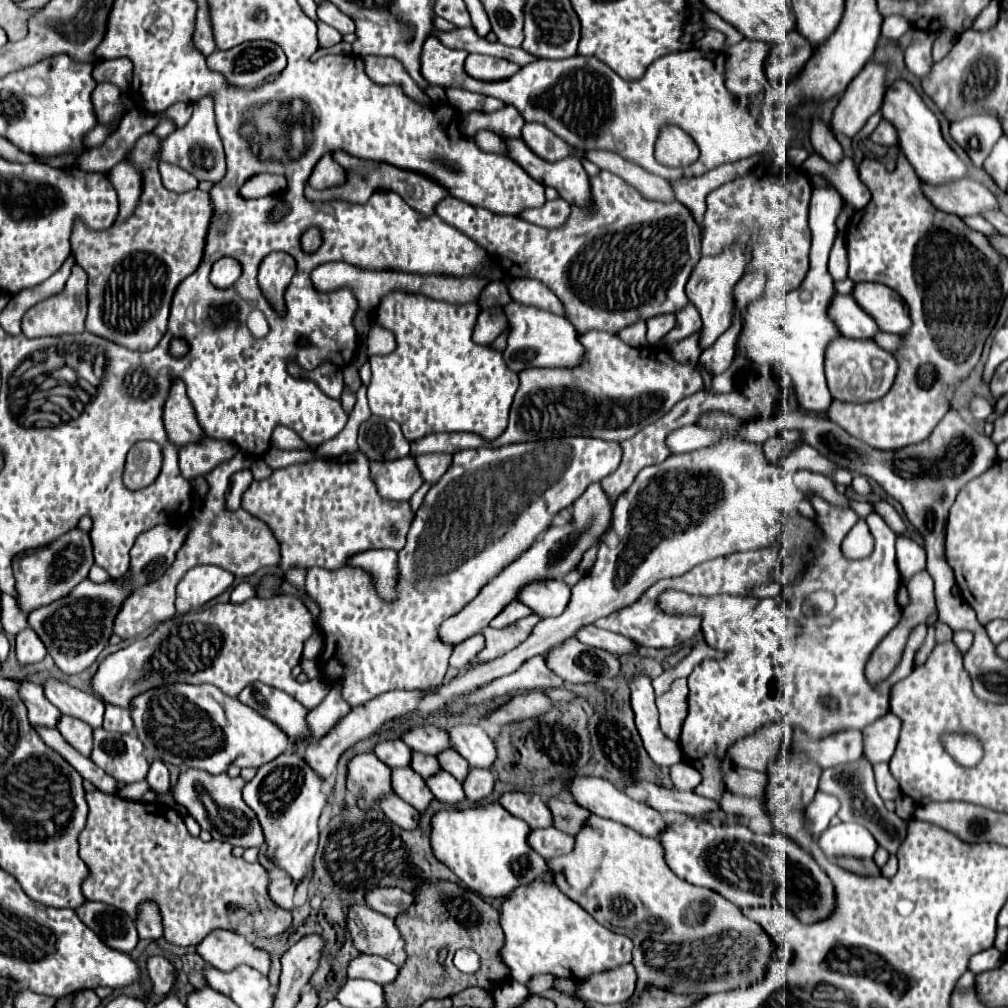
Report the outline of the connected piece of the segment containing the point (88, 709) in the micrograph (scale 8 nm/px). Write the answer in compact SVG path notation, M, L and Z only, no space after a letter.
M48 677L44 681L44 695L46 699L60 709L64 715L78 717L86 721L90 727L102 727L102 715L104 715L104 703L90 693L84 693L56 677Z

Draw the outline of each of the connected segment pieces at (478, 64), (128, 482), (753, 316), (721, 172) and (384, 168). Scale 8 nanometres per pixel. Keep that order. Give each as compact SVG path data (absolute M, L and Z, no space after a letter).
M468 55L466 59L466 73L470 77L482 79L482 81L500 81L512 77L520 65L498 59L498 57L488 57L488 55Z
M136 443L126 457L124 467L124 487L130 491L138 491L148 487L158 475L162 467L162 447L158 443Z
M816 189L810 201L810 271L802 285L780 295L762 295L746 305L742 313L742 331L736 339L736 353L752 363L768 363L774 369L786 371L794 381L798 405L806 411L822 413L833 401L824 379L824 347L838 335L838 329L828 319L828 303L834 295L832 277L826 271L828 253L836 237L836 217L842 209L842 197L836 189Z
M754 155L754 157L748 157L748 159L742 159L742 161L736 161L736 163L728 163L728 165L720 165L700 177L682 177L682 179L674 179L670 181L672 185L672 191L674 191L674 197L684 203L694 219L698 219L698 223L702 225L702 215L704 215L704 207L706 207L706 195L728 183L728 181L734 181L738 177L744 177L748 175L758 163L762 161L760 155Z
M336 151L334 153L334 161L346 171L346 181L342 185L336 185L336 187L328 187L324 191L316 191L312 189L310 185L306 187L306 193L314 195L316 199L320 201L328 201L328 199L344 199L344 201L352 201L352 203L366 203L368 197L374 193L374 191L393 191L398 193L412 209L420 211L422 215L430 215L434 213L432 207L436 207L436 199L442 199L442 197L448 197L446 189L442 189L438 183L434 183L432 179L424 177L424 175L418 175L418 173L410 173L410 171L402 171L402 169L396 169L392 165L386 165L386 163L376 163L376 161L364 161L364 159L356 159L356 157L348 157L344 151Z

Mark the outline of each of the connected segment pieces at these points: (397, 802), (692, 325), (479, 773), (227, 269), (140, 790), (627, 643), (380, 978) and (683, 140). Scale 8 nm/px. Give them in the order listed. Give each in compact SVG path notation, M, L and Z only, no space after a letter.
M388 793L388 795L382 795L378 799L378 807L380 811L390 819L394 821L396 825L408 829L408 827L416 827L416 819L420 817L416 809L412 809L408 803L404 803L398 795L394 793Z
M688 303L688 307L684 307L684 309L680 309L680 311L676 313L676 325L674 325L674 329L662 339L662 347L668 347L670 343L680 341L680 339L692 335L692 333L698 331L700 327L702 327L700 313L698 313L698 309L696 309L692 303Z
M470 767L466 779L462 781L466 799L472 801L472 803L480 803L484 797L488 797L488 795L492 793L494 781L496 781L496 777L492 775L490 769L476 769L476 767Z
M224 257L224 259L218 259L218 261L212 265L210 283L214 283L218 289L230 287L238 277L240 277L240 267L234 263L234 259Z
M140 781L140 783L132 783L132 785L122 787L122 789L118 791L118 797L130 799L130 801L140 801L140 797L142 797L144 793L148 793L148 791L150 791L148 785L146 785L144 781Z
M588 625L588 627L582 627L578 633L576 633L576 639L584 645L590 645L590 647L596 647L596 649L604 649L608 653L614 653L614 655L620 655L620 653L634 653L638 649L636 643L632 643L630 639L624 639L622 635L616 635L612 631L606 631L606 629L600 629L596 625Z
M358 955L348 963L348 977L352 979L370 979L374 983L390 983L396 979L396 965L380 959L378 955Z
M666 127L656 141L656 159L668 167L686 167L698 159L698 147L682 129Z

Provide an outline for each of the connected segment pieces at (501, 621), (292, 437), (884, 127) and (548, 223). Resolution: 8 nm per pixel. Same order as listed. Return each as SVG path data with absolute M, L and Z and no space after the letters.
M512 601L512 603L508 603L508 607L504 607L504 609L490 621L490 627L508 627L508 625L516 623L518 619L526 617L528 613L532 613L530 607L524 607L524 605L516 603L516 601Z
M276 427L270 445L274 449L308 449L308 445L302 439L298 439L298 435L292 429L286 427Z
M882 119L880 125L874 129L874 133L870 135L870 141L878 143L878 145L886 145L886 147L896 145L896 141L898 141L898 137L896 137L896 129L894 129L888 121Z
M558 197L554 201L546 201L544 207L540 209L528 209L522 213L522 219L526 219L528 223L534 223L534 225L540 225L540 227L560 227L570 215L570 205Z

